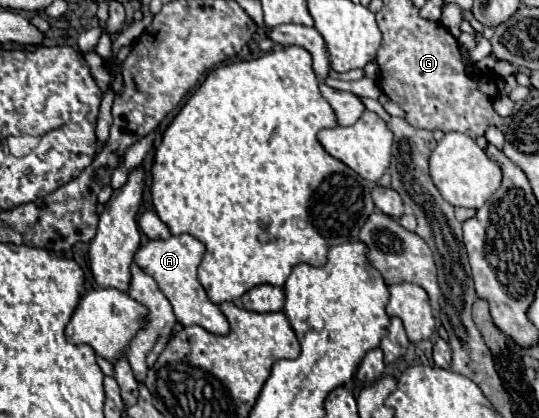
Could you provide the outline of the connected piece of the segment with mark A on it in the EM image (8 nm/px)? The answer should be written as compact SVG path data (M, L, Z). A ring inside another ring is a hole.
M181 234L181 236L171 236L167 240L149 240L143 248L137 250L135 262L143 272L147 272L157 282L159 290L171 302L173 312L183 326L197 324L209 330L211 334L225 336L229 334L229 322L221 312L221 308L209 300L207 292L197 280L197 268L201 264L203 254L205 254L205 246L197 238L189 234Z

